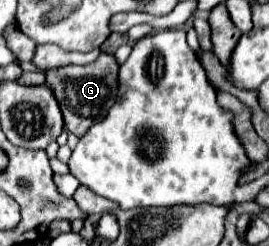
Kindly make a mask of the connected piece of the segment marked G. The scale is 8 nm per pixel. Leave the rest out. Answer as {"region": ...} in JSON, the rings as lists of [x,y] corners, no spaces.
{"region":[[[102,52],[94,62],[86,66],[64,66],[60,70],[52,70],[46,76],[46,82],[54,90],[54,96],[64,114],[64,126],[74,136],[82,138],[88,128],[106,118],[106,112],[114,106],[118,98],[118,68],[120,66],[116,58],[112,54]]]}

